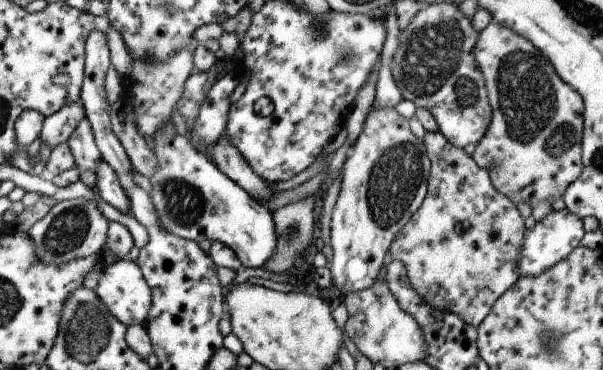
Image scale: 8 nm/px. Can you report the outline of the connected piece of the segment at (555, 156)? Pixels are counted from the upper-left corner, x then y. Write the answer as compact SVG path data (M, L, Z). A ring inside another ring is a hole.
M488 20L475 41L473 52L487 91L491 118L485 134L474 146L471 158L488 172L494 189L512 203L522 201L533 208L538 201L550 204L558 201L582 171L582 99L554 73L550 62L530 41L505 25Z

